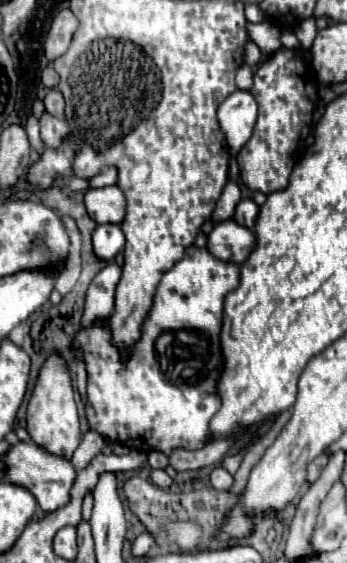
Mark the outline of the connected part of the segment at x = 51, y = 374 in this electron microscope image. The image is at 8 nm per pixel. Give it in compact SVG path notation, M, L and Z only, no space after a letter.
M59 353L49 355L39 371L39 377L29 397L29 407L27 407L27 431L39 447L47 449L49 453L63 455L65 459L73 455L73 451L77 449L81 441L79 413L75 405L71 375L69 375L65 359Z

